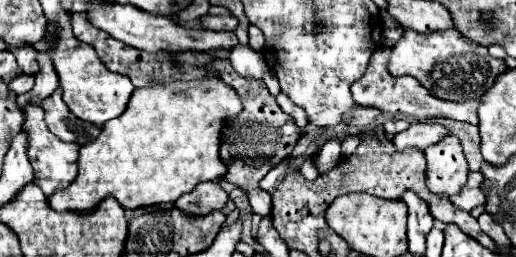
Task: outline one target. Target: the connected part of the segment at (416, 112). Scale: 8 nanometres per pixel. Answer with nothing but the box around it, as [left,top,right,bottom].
[352,46,480,124]

